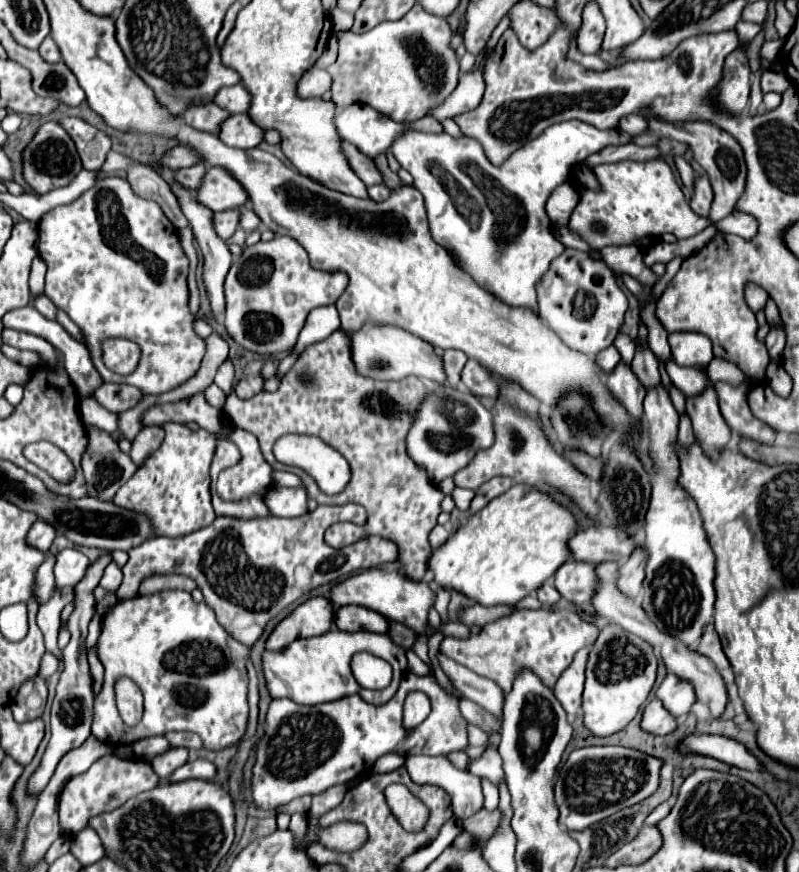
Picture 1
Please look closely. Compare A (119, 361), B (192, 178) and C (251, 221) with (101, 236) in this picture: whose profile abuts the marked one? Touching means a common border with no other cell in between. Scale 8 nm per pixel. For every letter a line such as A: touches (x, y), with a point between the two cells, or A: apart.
A: touches (109, 368)
B: apart
C: apart

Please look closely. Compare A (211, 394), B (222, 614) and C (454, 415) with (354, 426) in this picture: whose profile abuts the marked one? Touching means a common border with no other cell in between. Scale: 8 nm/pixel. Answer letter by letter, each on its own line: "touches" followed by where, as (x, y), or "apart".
A: touches (225, 402)
B: touches (345, 503)
C: touches (407, 446)

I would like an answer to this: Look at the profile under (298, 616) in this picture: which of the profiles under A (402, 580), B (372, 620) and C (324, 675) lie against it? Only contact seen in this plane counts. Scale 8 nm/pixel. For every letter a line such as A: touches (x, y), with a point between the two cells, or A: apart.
A: touches (331, 601)
B: touches (334, 617)
C: touches (299, 638)

